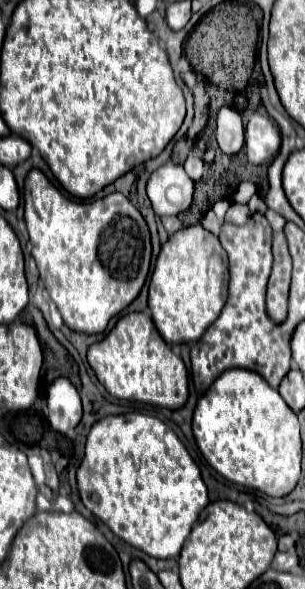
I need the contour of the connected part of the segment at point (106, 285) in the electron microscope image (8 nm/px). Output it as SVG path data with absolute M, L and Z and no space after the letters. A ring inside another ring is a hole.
M37 168L29 170L29 174L25 176L23 198L25 198L25 224L29 230L29 240L33 244L31 256L37 262L39 276L51 300L55 302L57 310L61 312L63 322L75 332L83 334L103 332L109 320L137 298L147 280L151 266L151 242L149 242L149 228L143 216L119 192L91 202L81 202L71 198L67 200L61 194L61 190L51 186L45 174Z

